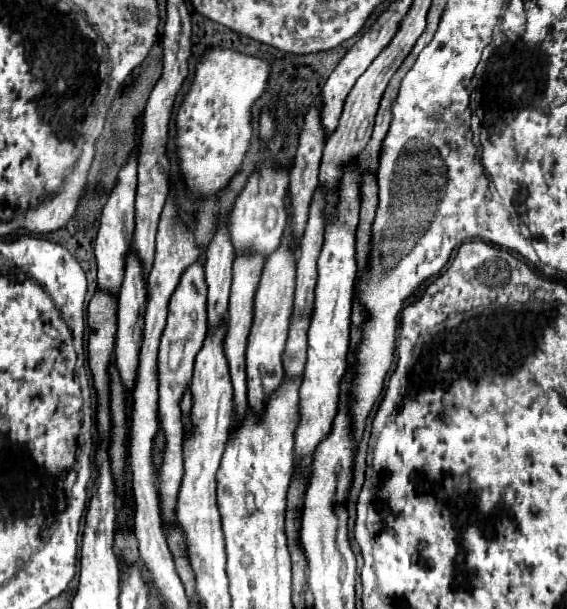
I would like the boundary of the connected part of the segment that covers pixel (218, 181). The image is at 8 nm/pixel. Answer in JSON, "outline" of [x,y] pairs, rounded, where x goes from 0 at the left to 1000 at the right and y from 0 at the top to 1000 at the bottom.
{"outline":[[[379,79],[347,105],[337,151],[312,184],[312,253],[340,319],[379,319],[425,273],[443,236],[439,177],[467,151],[471,128],[474,108],[464,99],[414,82]]]}

